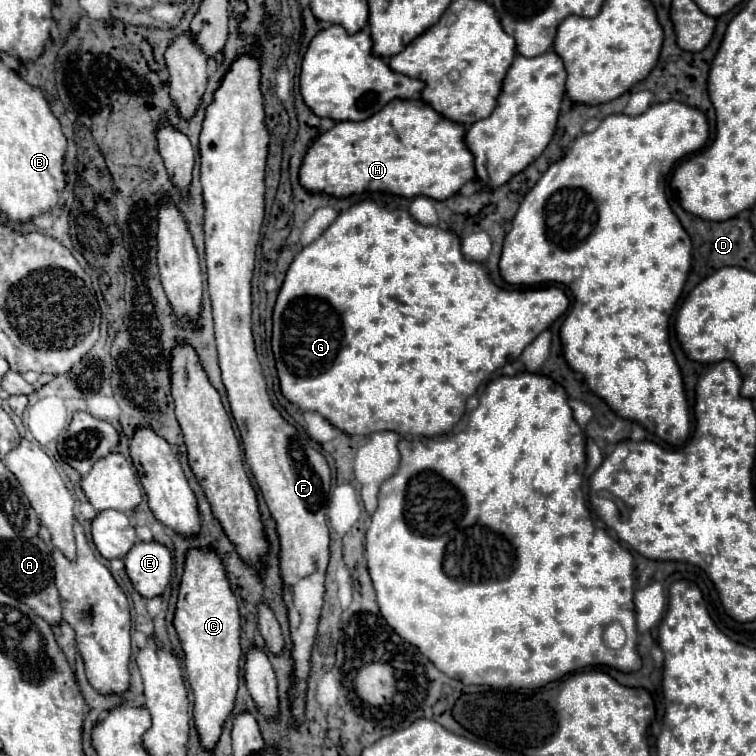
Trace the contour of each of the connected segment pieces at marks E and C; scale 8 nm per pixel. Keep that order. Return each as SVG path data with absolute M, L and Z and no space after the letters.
M136 542L124 558L134 588L144 598L164 592L172 576L172 552L160 542Z
M190 550L188 552L184 576L180 582L180 592L178 592L174 626L176 626L178 638L180 638L182 648L184 648L186 674L188 674L188 682L190 682L192 692L194 692L194 724L196 724L196 732L200 736L200 748L206 752L212 752L220 740L224 722L228 720L230 712L234 710L236 692L238 692L240 658L242 658L238 602L230 590L230 582L226 578L224 566L222 566L222 562L214 550Z

